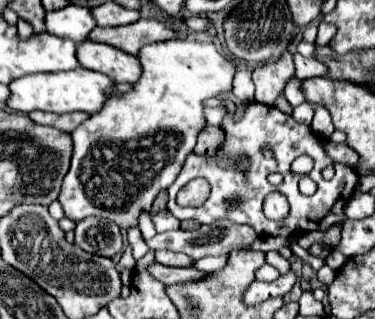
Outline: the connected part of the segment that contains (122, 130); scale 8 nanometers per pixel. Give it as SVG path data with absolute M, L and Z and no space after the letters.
M167 40L167 42L147 44L139 52L139 60L143 66L143 76L139 78L139 82L135 82L135 90L123 94L121 98L111 98L101 112L93 114L77 130L71 132L73 158L71 158L71 168L61 184L59 202L65 216L73 222L79 222L89 216L99 216L117 222L121 230L129 230L137 226L141 212L149 212L157 232L179 228L179 220L173 218L167 210L153 214L151 206L157 194L161 190L167 190L175 182L177 174L185 164L187 154L193 150L197 142L197 134L207 124L207 118L203 114L205 100L217 98L233 90L233 76L237 72L237 66L231 58L221 54L213 44L187 42L187 40Z

